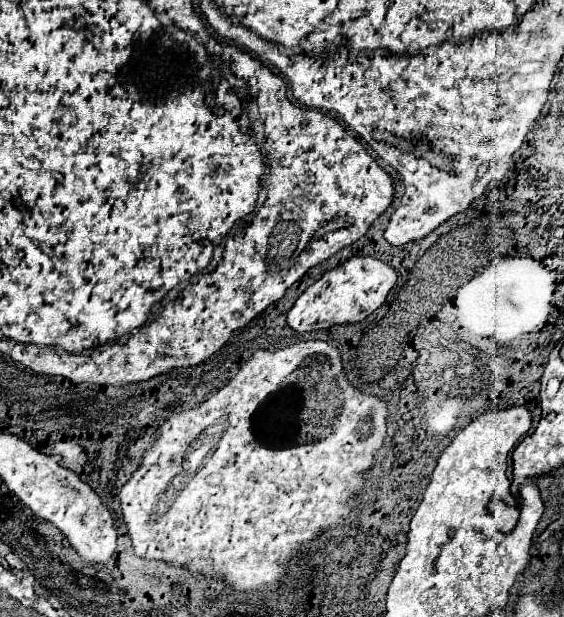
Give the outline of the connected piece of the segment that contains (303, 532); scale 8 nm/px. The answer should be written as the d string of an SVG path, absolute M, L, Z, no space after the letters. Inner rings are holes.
M311 339L311 341L289 345L275 353L262 349L256 350L249 360L239 366L238 373L219 393L211 395L199 407L193 407L183 413L173 413L157 429L157 439L153 447L145 453L143 465L133 473L133 477L125 483L119 495L123 517L129 527L135 553L145 559L181 563L181 565L187 565L191 571L201 571L205 575L219 577L231 583L235 591L263 591L281 583L291 555L295 555L307 541L317 537L321 531L325 531L333 523L341 523L349 515L347 501L351 499L353 493L365 487L363 473L371 469L373 455L383 445L385 429L387 429L385 417L387 417L387 403L383 403L379 397L363 395L347 383L347 377L343 375L341 355L333 345ZM209 427L217 427L217 429L213 433L205 433Z

